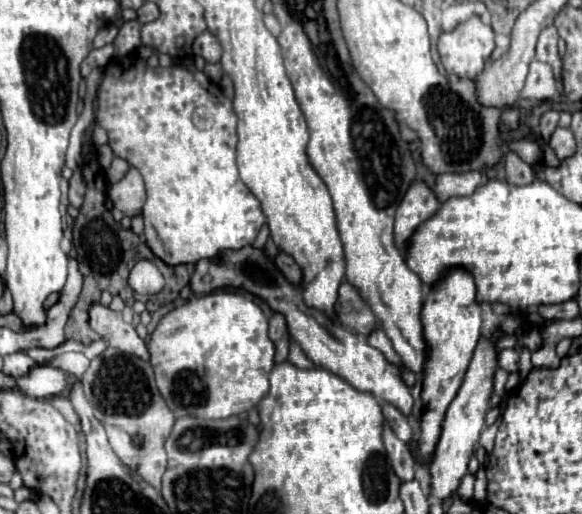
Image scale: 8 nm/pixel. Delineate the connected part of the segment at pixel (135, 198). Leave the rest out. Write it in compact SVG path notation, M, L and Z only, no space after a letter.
M130 167L128 173L114 185L110 185L108 197L112 199L114 207L118 207L124 215L138 215L142 211L144 199L146 199L146 189L142 175L136 167Z

